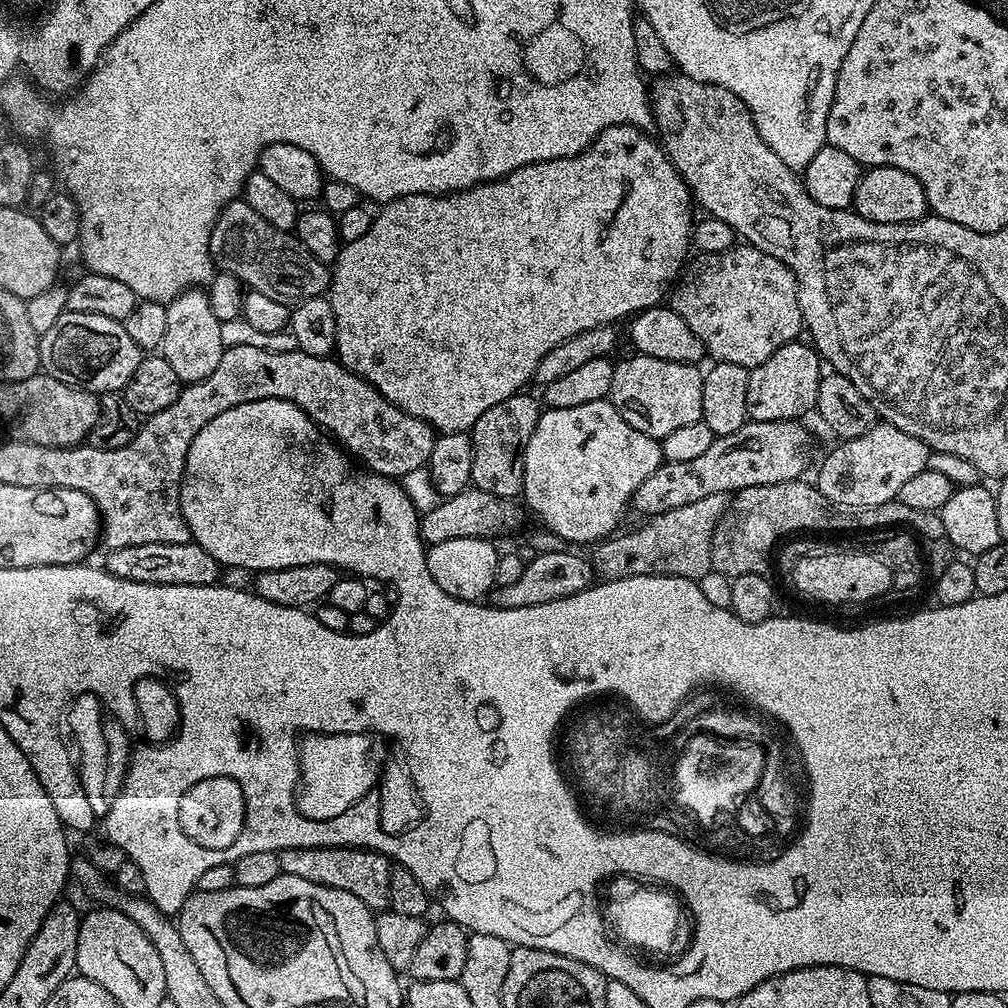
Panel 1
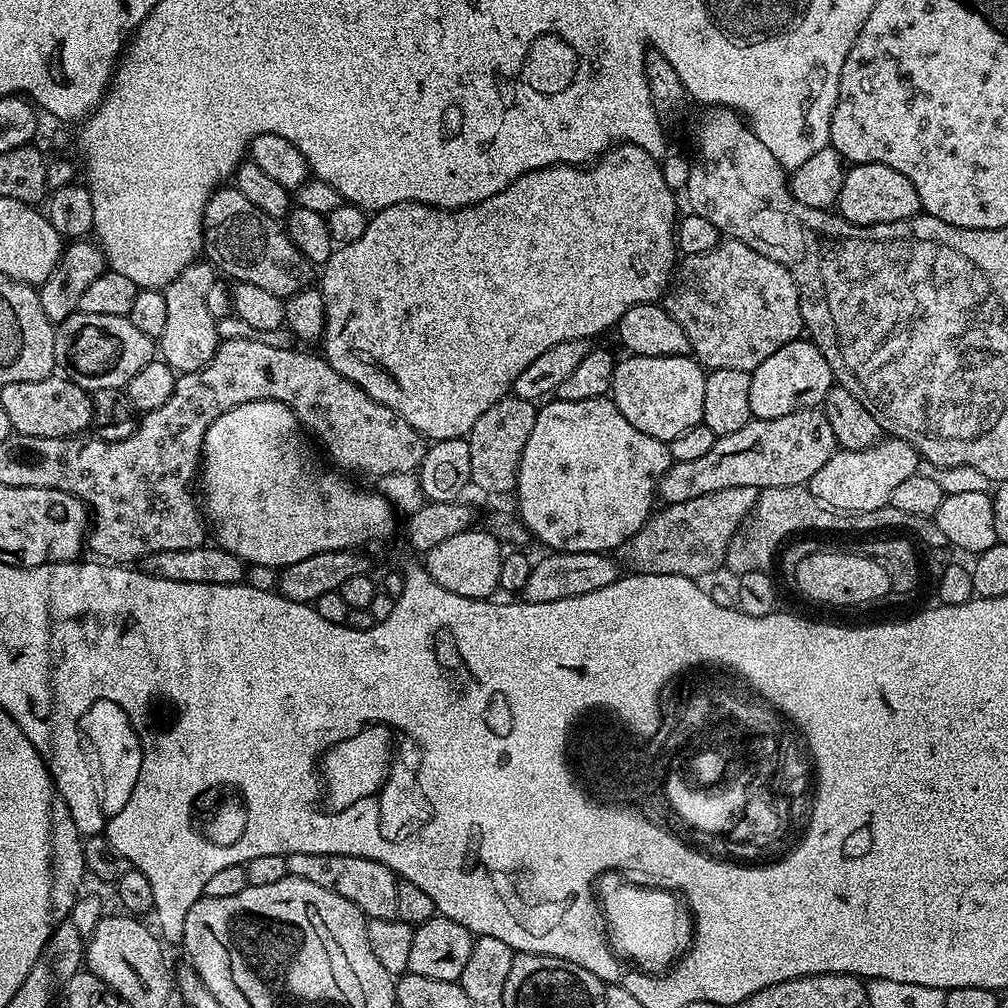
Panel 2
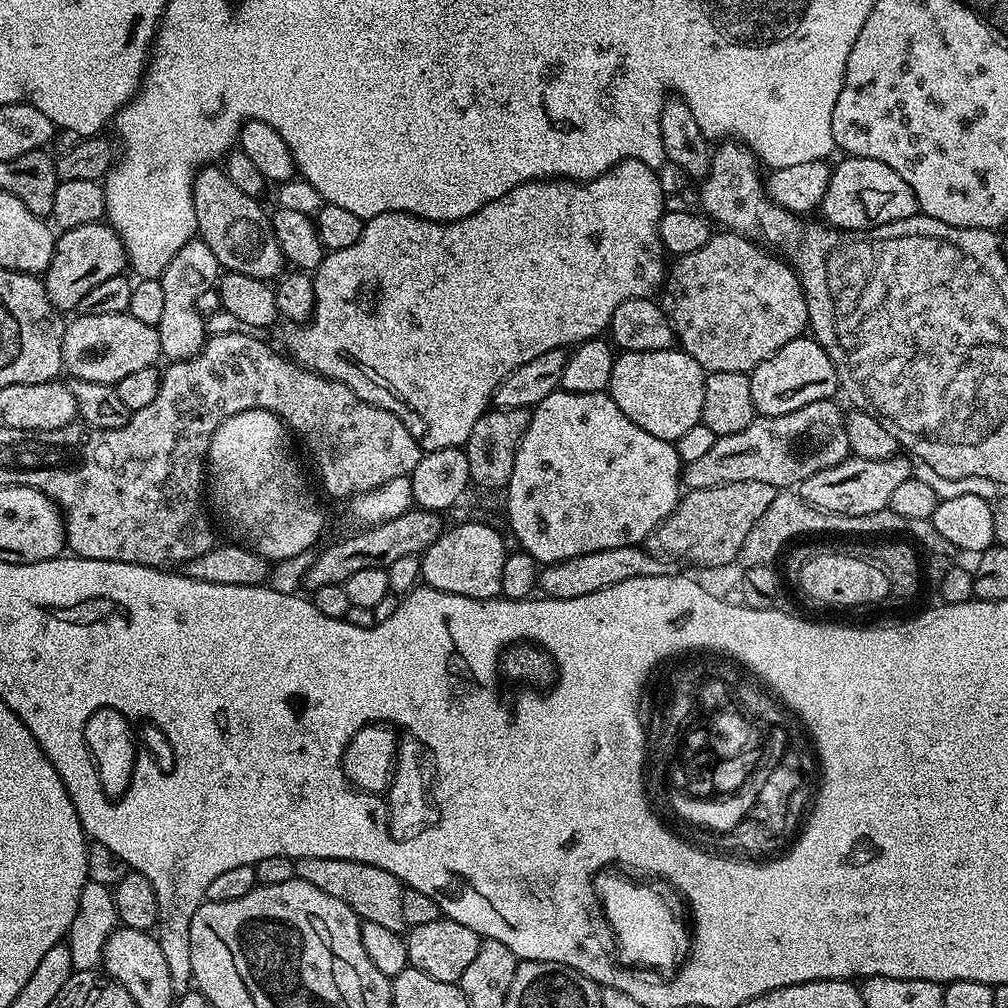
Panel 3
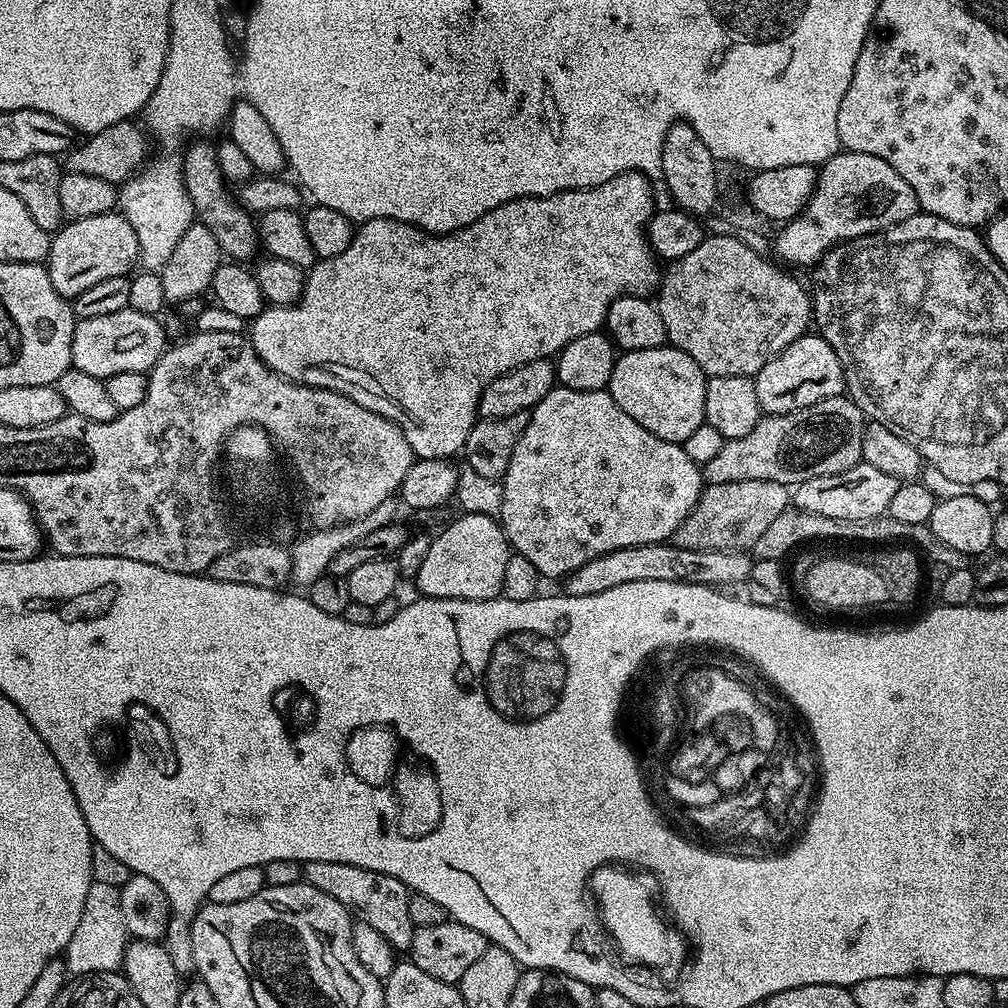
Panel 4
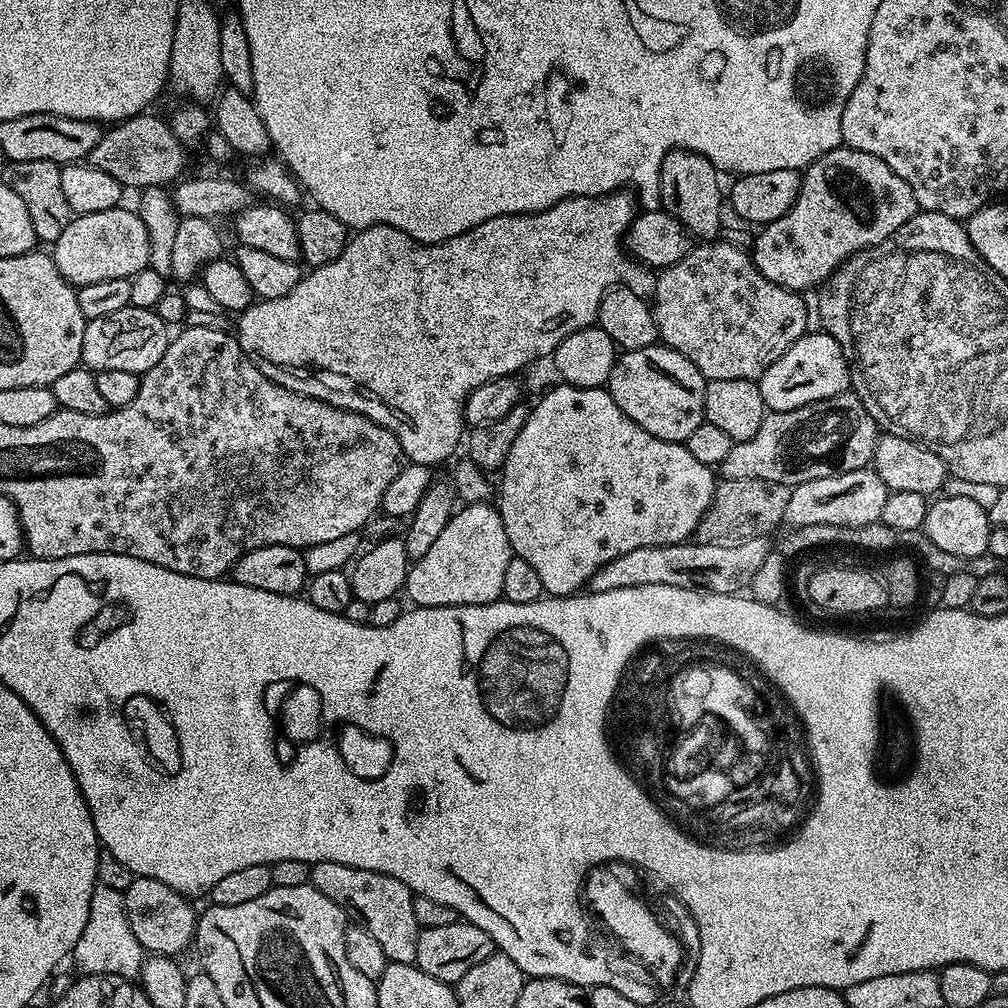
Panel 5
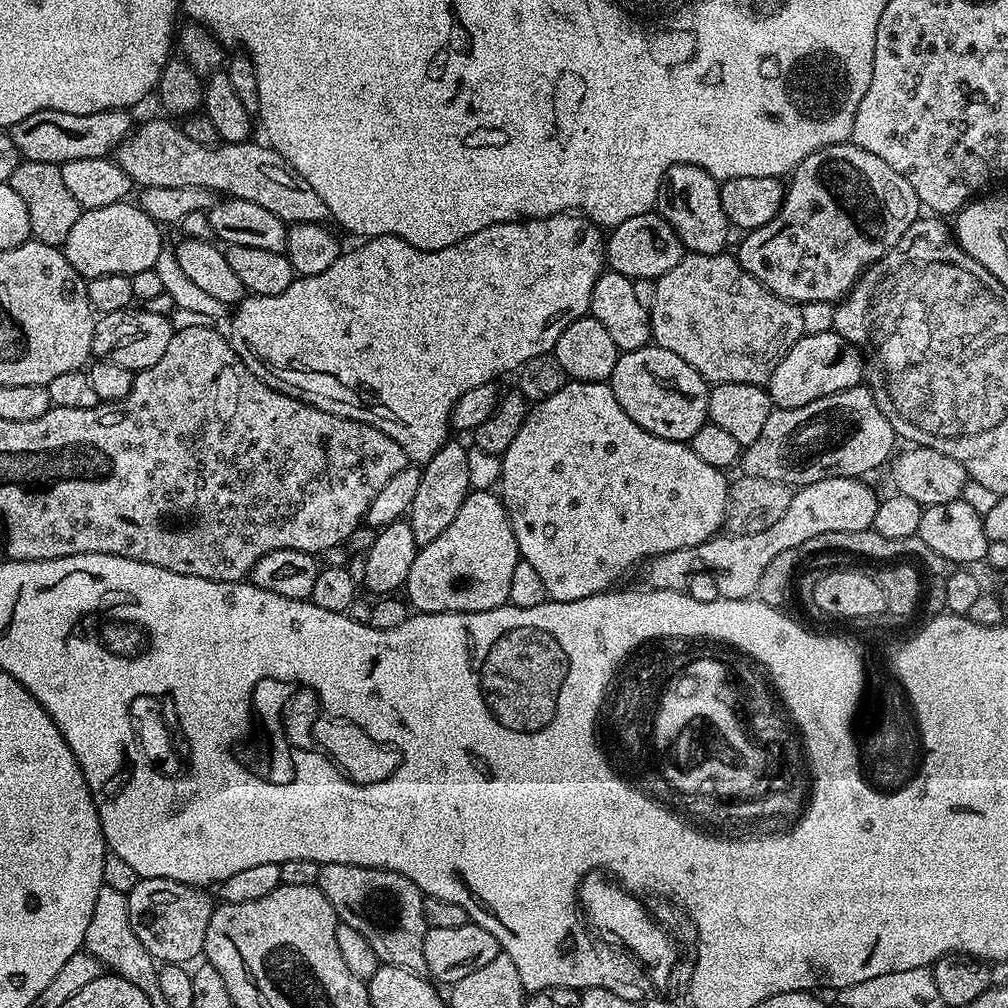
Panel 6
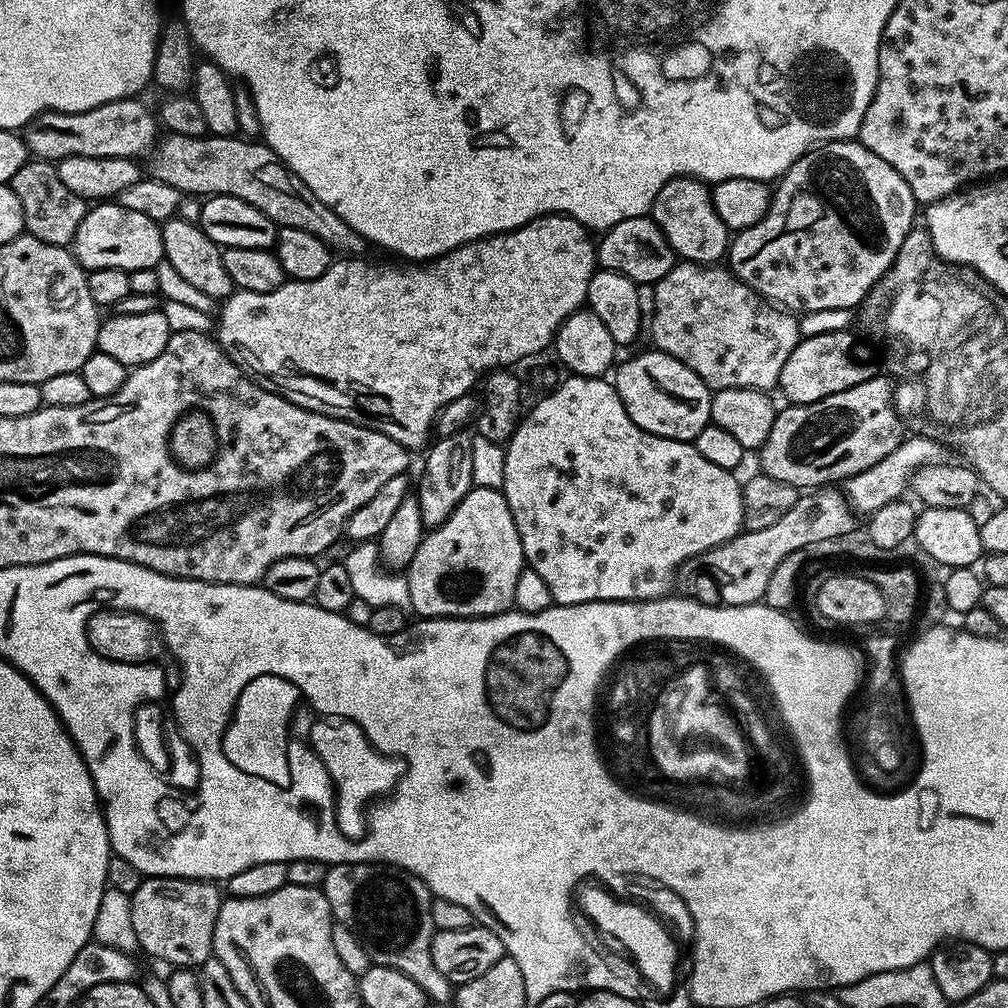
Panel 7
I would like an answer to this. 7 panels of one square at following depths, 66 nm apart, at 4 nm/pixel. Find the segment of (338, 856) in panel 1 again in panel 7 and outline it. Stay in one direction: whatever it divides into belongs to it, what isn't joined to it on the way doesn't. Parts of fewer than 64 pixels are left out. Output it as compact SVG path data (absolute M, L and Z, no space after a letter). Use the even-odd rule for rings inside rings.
M333 864L322 891L335 923L354 930L372 964L402 970L406 978L414 978L422 986L431 1003L433 1000L444 1004L453 999L454 985L434 966L432 940L437 933L431 913L434 897L422 878L391 864Z

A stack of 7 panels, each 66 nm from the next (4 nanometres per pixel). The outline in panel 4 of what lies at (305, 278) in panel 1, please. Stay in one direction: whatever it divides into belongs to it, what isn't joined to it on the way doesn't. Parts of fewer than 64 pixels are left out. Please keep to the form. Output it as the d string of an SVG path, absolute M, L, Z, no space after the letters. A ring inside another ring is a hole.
M195 139L183 149L181 172L188 197L199 223L214 234L222 252L235 261L246 262L255 254L256 248L258 252L260 246L257 223L251 213L245 211L233 197L230 198L225 178L217 164L215 145L204 140L207 139Z

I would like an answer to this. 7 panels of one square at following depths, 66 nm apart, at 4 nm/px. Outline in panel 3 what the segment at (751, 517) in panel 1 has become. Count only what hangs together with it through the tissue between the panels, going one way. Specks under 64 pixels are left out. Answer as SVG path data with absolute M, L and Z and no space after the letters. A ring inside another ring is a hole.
M792 490L777 491L774 502L770 502L770 510L758 518L754 530L746 534L746 542L742 542L742 550L738 557L739 563L745 569L754 566L775 565L776 559L780 556L780 551L791 542L795 536L812 536L815 532L857 532L860 536L872 536L875 532L905 532L921 549L933 552L936 556L953 555L954 549L942 534L934 526L934 522L926 518L902 518L894 514L888 507L878 510L874 514L862 514L861 516L847 516L837 512L824 512L821 508L816 508L808 504Z

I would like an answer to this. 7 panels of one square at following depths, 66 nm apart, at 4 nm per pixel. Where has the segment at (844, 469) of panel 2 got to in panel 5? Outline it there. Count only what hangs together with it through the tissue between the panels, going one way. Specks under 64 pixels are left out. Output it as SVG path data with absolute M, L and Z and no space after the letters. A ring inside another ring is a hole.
M871 467L837 472L836 475L826 478L814 478L810 482L802 482L792 488L790 502L786 502L784 524L792 528L819 524L864 528L867 524L879 521L889 491L886 482L882 482L880 475Z

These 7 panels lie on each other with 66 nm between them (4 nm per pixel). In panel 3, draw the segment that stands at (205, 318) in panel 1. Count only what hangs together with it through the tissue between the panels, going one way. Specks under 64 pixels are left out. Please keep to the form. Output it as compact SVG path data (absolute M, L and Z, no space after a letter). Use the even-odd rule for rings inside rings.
M199 238L184 244L178 254L169 260L160 277L165 295L165 308L157 325L160 353L167 361L189 360L199 355L208 337L205 317L197 312L195 301L204 292L212 290L218 283L222 269L212 250Z

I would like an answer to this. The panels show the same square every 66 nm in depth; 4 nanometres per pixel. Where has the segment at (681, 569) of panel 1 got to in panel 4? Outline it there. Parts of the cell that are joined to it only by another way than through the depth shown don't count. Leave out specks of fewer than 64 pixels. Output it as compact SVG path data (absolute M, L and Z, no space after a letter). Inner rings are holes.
M743 480L708 484L700 493L698 502L690 514L678 526L674 543L686 550L699 552L738 552L751 549L763 531L778 518L778 514L789 511L789 485L769 480Z

